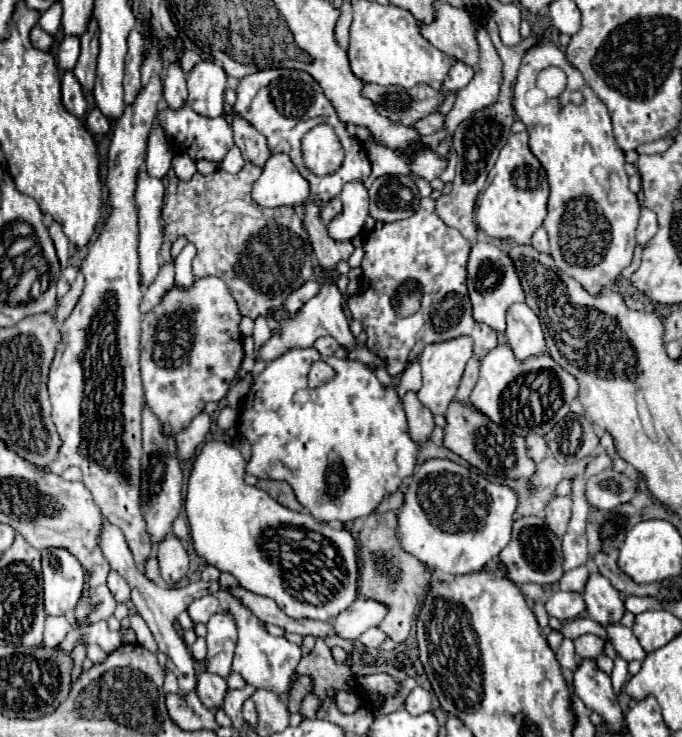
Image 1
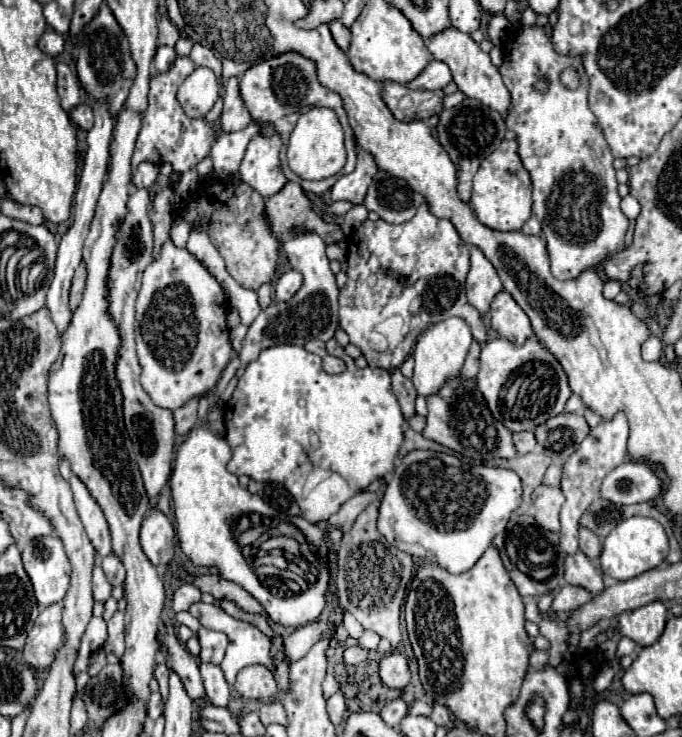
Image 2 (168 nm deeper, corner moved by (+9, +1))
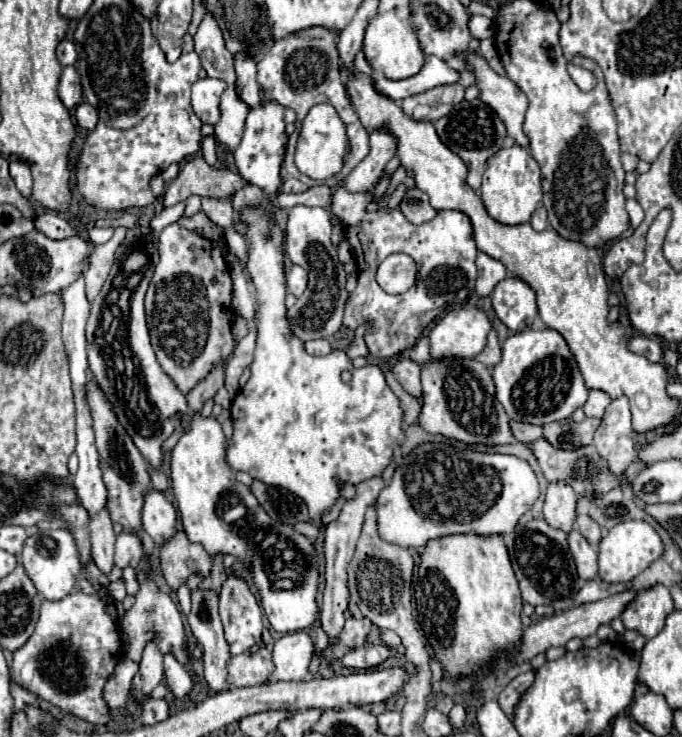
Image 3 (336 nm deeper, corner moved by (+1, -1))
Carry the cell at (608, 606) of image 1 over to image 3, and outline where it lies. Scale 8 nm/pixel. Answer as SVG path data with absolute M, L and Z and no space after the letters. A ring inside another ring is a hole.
M579 531L569 533L569 549L573 553L573 559L577 559L577 573L581 579L589 581L595 579L599 573L599 561L597 561L597 549L587 543L587 539Z

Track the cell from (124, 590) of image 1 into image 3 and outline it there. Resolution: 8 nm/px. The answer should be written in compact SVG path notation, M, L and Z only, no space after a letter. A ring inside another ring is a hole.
M123 531L115 543L115 565L121 569L125 569L125 567L137 569L141 563L141 555L143 555L141 539L133 533Z

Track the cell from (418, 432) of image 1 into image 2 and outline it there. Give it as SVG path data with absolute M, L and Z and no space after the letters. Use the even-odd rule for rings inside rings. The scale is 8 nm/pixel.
M393 369L391 371L391 383L393 383L393 391L399 399L399 405L401 405L401 411L403 415L409 419L411 415L415 415L415 397L417 397L417 391L413 387L413 381L407 379L401 369Z

